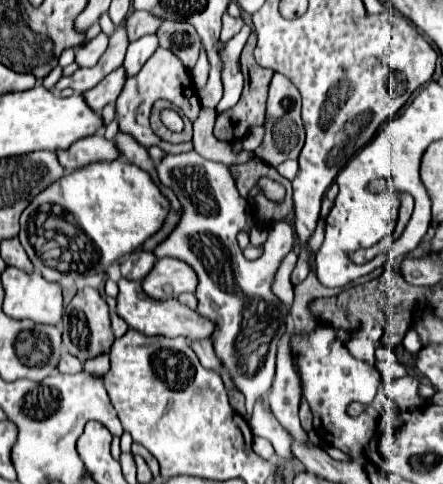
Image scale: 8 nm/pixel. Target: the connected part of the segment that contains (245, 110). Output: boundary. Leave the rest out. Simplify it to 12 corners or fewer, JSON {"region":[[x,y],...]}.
{"region":[[257,34],[241,52],[243,96],[217,118],[219,140],[241,140],[265,122],[273,78],[253,58]]}

